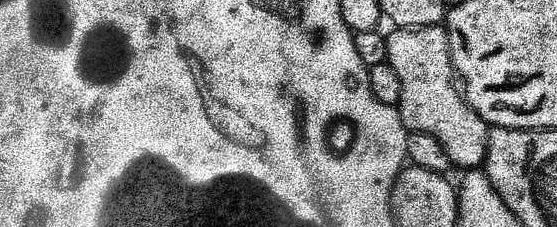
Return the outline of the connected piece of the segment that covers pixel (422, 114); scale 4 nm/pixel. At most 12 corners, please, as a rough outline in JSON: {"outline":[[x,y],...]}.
{"outline":[[442,25],[387,36],[407,130],[485,166],[491,126],[454,86]]}

